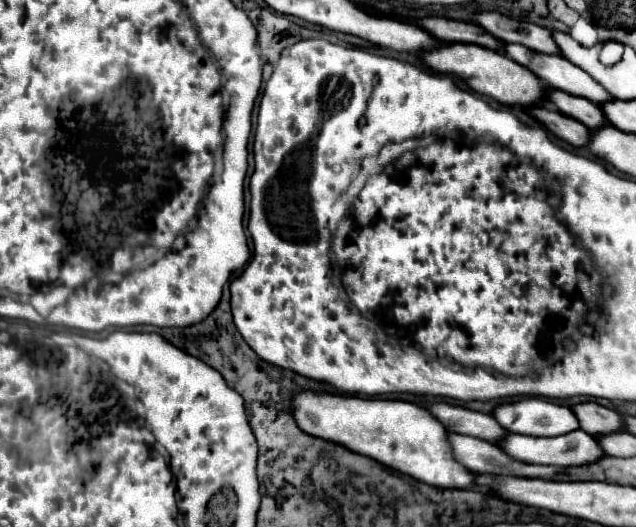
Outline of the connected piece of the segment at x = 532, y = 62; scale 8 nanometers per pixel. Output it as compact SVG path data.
M507 44L503 46L503 52L513 62L521 62L521 66L535 70L535 74L539 74L539 78L543 78L547 86L553 86L573 96L589 98L595 104L603 104L611 100L611 94L603 90L603 86L599 86L589 74L585 74L579 66L571 64L563 56L539 54L521 44Z

